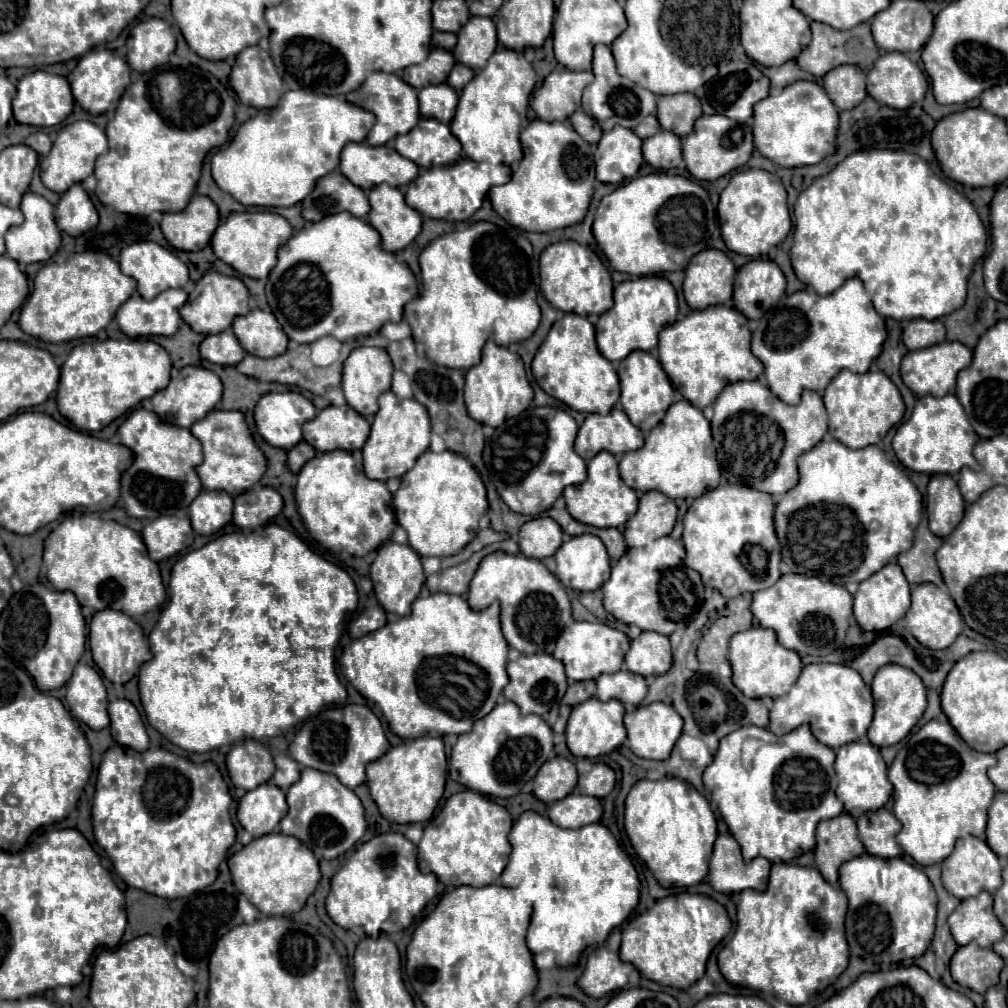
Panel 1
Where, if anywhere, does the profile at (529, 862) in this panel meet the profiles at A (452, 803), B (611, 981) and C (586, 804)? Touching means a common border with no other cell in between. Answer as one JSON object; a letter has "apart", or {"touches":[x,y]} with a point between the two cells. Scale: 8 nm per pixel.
{"A":{"touches":[510,851]},"B":{"touches":[596,945]},"C":{"touches":[568,827]}}

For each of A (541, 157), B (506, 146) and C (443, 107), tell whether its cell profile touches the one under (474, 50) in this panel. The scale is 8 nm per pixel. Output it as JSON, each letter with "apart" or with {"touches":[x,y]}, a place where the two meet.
{"A":"apart","B":{"touches":[488,59]},"C":"apart"}

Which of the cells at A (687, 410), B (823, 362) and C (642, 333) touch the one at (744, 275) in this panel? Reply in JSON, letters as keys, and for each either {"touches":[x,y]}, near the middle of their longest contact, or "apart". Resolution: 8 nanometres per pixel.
{"A":"apart","B":{"touches":[770,309]},"C":"apart"}

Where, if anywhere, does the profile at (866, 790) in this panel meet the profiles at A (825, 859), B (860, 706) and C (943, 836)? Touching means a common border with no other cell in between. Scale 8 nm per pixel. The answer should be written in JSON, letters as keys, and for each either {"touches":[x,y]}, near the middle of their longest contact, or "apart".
{"A":{"touches":[849,814]},"B":{"touches":[850,741]},"C":{"touches":[889,781]}}

